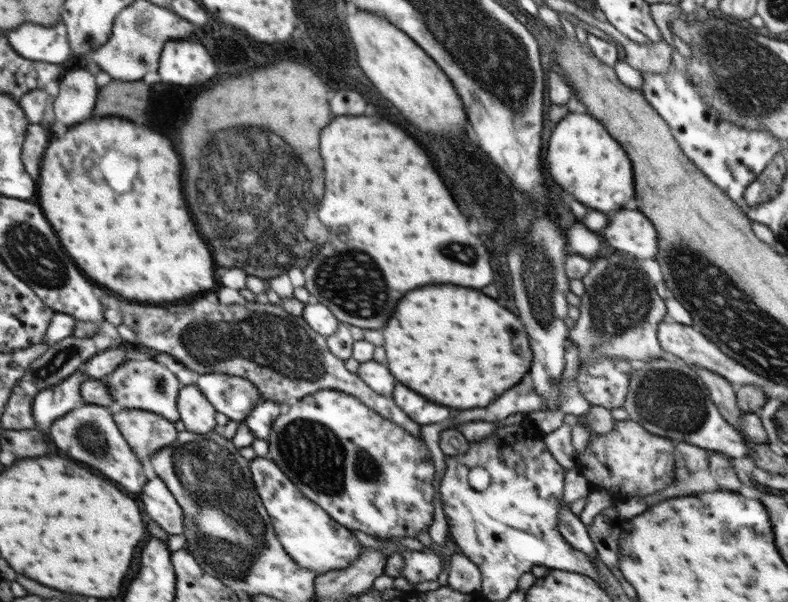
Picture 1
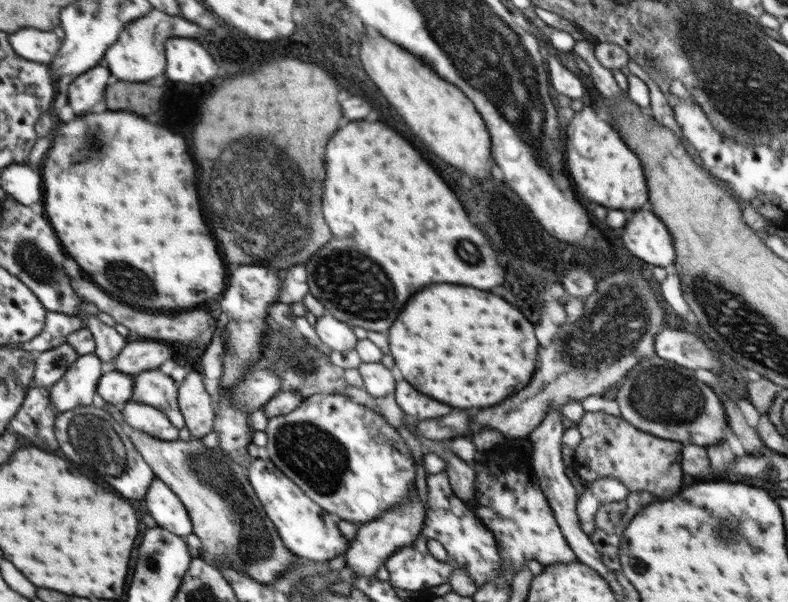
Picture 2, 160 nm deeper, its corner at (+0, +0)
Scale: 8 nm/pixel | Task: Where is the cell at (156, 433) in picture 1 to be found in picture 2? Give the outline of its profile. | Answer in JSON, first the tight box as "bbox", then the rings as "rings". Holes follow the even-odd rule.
{"bbox":[121,402,178,440],"rings":[[[128,402],[121,410],[125,423],[140,432],[158,437],[160,440],[178,439],[178,431],[160,409],[138,402]]]}

